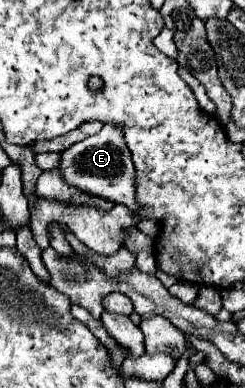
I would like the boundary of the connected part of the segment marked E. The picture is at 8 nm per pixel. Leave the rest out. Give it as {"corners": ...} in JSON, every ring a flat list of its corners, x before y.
{"corners":[[103,125,103,129,97,135,87,137,71,145,69,149,65,149,61,153,61,161,57,169,61,171,61,177,79,191,85,191,93,197,101,197,113,203,123,203,129,209,137,207,135,203,135,167,131,161,131,153,125,145,123,133,115,125]]}

